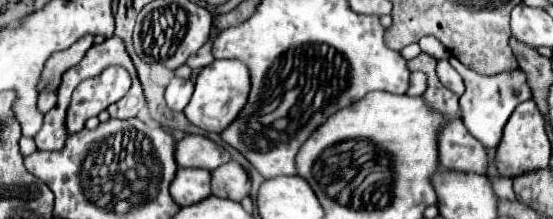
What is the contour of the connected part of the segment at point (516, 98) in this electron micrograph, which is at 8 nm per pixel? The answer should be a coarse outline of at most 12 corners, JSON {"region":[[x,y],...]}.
{"region":[[448,59],[462,75],[462,121],[488,151],[512,111],[532,99],[526,75],[480,75]]}

